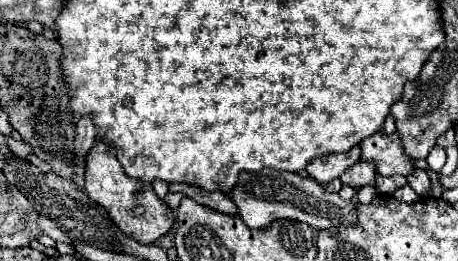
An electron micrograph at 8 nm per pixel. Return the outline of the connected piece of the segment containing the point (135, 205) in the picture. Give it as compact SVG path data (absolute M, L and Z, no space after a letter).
M96 141L86 155L86 185L84 191L104 209L108 209L110 217L116 225L130 237L138 239L140 243L154 243L158 237L170 231L174 223L172 209L154 193L152 185L144 185L140 179L128 177L122 171L122 165L116 159L116 149L104 141Z

